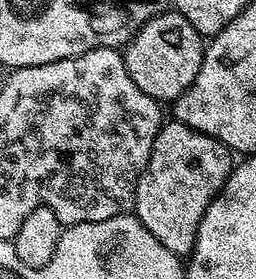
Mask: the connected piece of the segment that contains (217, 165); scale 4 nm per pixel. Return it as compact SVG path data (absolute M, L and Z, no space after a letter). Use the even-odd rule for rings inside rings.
M178 120L164 121L157 132L157 140L153 140L149 164L137 184L133 211L135 217L145 224L145 228L149 228L149 232L153 232L153 236L157 236L157 240L161 240L161 244L165 244L165 248L169 248L169 252L180 256L190 255L209 204L219 195L232 172L231 158L232 151L213 136L205 136L205 132L197 132Z

